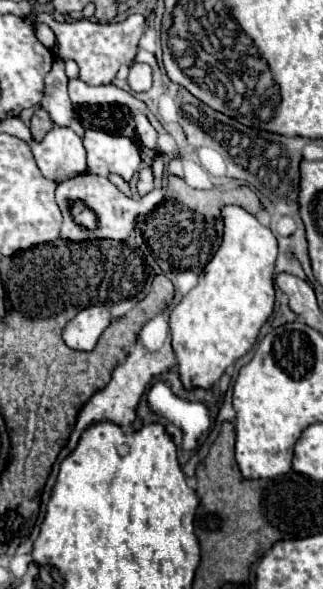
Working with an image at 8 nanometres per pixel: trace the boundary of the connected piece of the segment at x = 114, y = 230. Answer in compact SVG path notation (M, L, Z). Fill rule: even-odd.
M155 147L155 159L151 163L151 169L155 173L155 189L147 195L137 199L129 199L127 195L123 195L107 177L101 175L91 175L91 173L83 173L77 175L69 181L59 183L57 187L57 205L63 211L63 227L61 227L61 239L69 239L69 241L87 241L87 239L113 239L113 241L125 241L129 237L129 233L135 229L135 219L141 213L149 213L155 205L159 205L165 197L165 189L163 189L163 171L165 171L165 157L163 151L159 147ZM73 201L83 201L99 219L99 229L95 231L83 231L71 217L71 205Z

